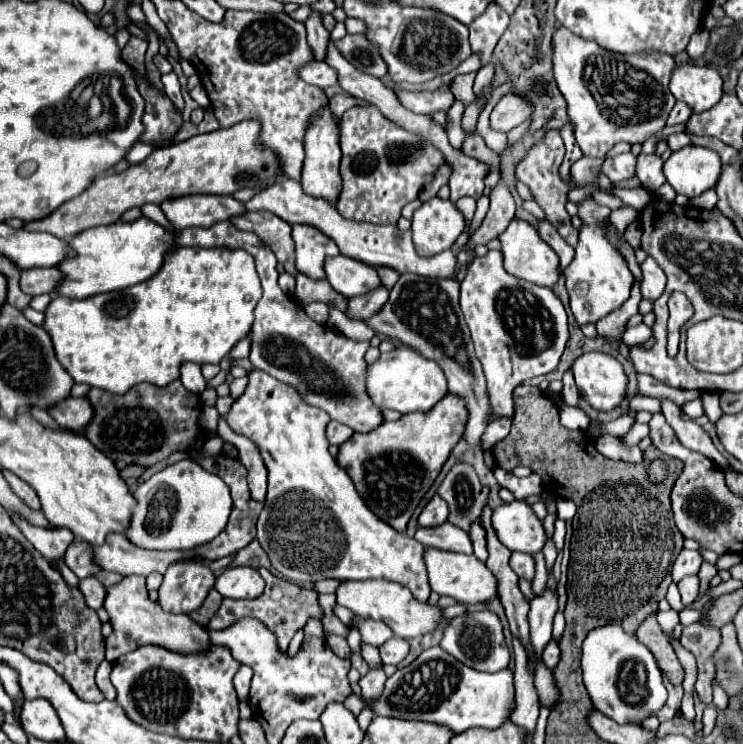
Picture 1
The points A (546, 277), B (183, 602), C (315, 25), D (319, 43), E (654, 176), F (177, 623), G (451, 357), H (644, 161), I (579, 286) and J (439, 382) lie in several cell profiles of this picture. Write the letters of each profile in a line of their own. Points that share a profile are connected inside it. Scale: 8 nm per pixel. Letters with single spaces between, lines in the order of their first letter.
A
B
C D
E H
F
G
I
J

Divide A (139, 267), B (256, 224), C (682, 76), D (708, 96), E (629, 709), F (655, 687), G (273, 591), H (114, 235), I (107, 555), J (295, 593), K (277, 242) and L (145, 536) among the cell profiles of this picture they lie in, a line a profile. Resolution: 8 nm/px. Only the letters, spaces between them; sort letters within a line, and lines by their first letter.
A H
B K
C D
E F
G J
I
L

